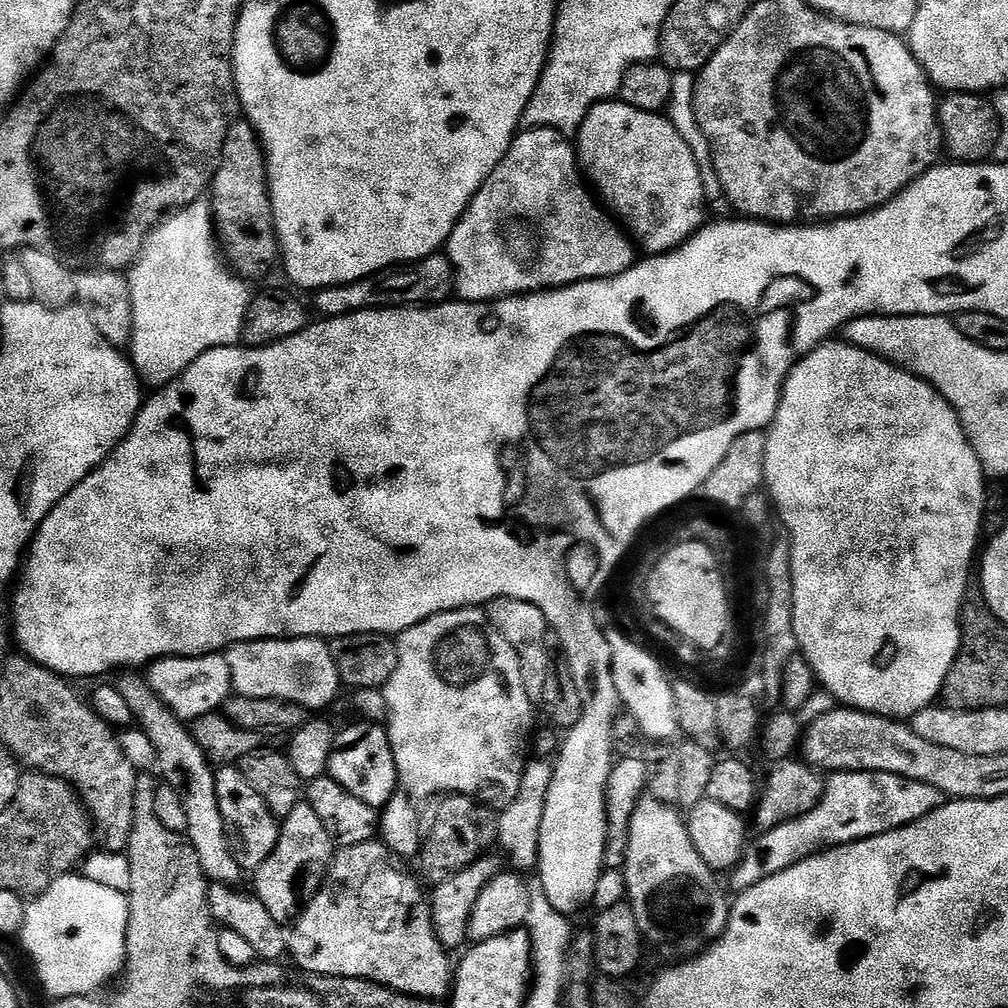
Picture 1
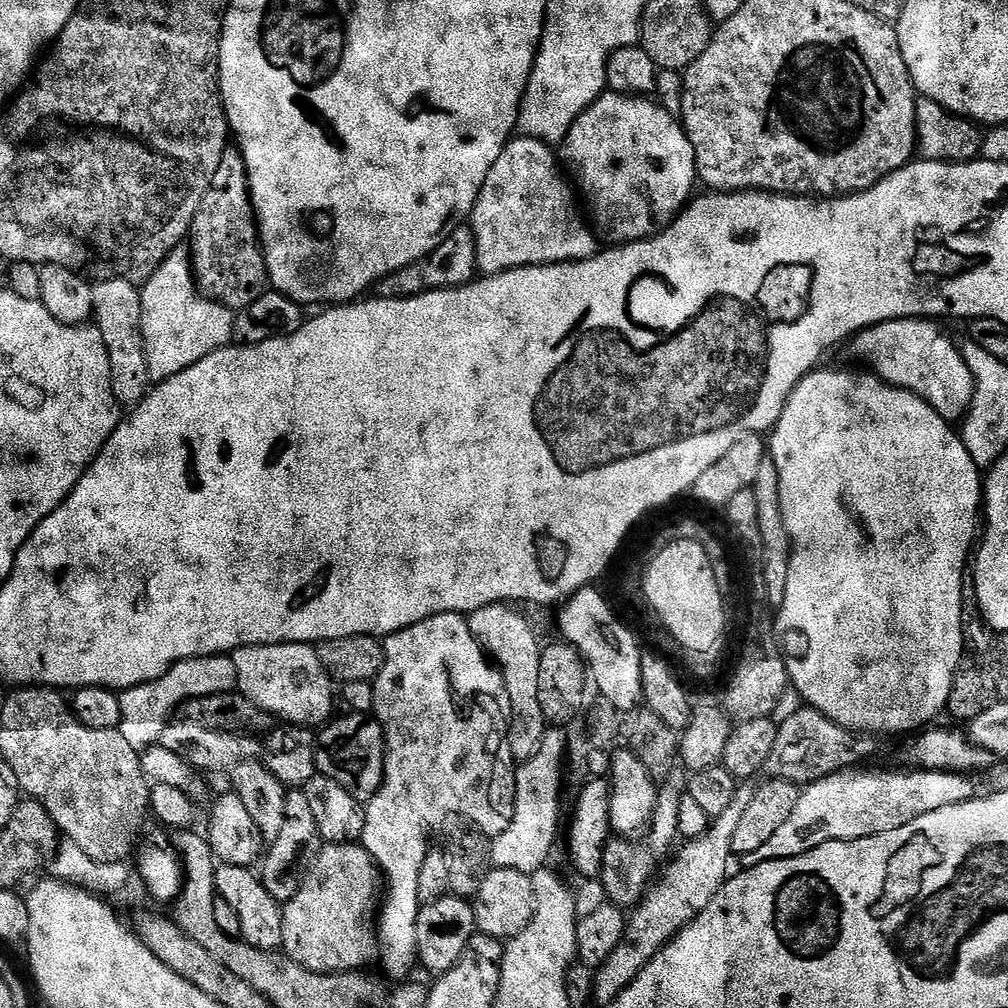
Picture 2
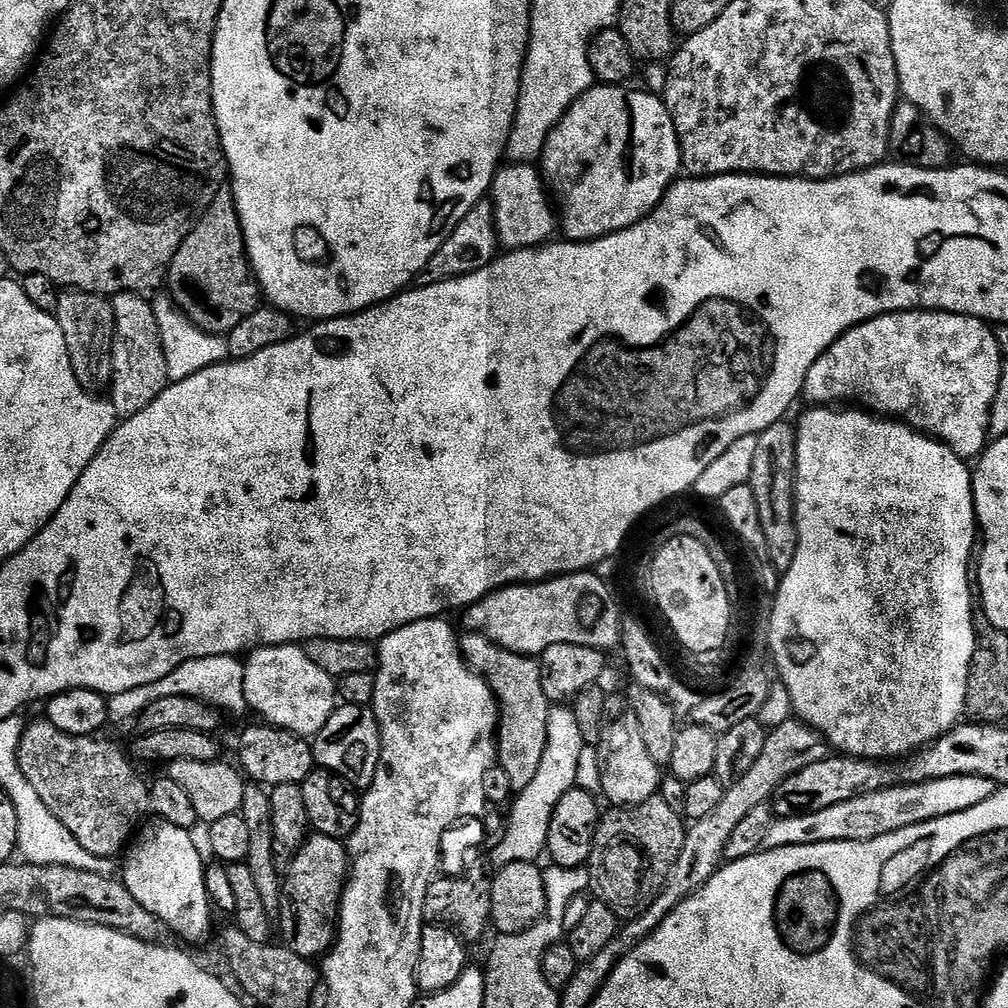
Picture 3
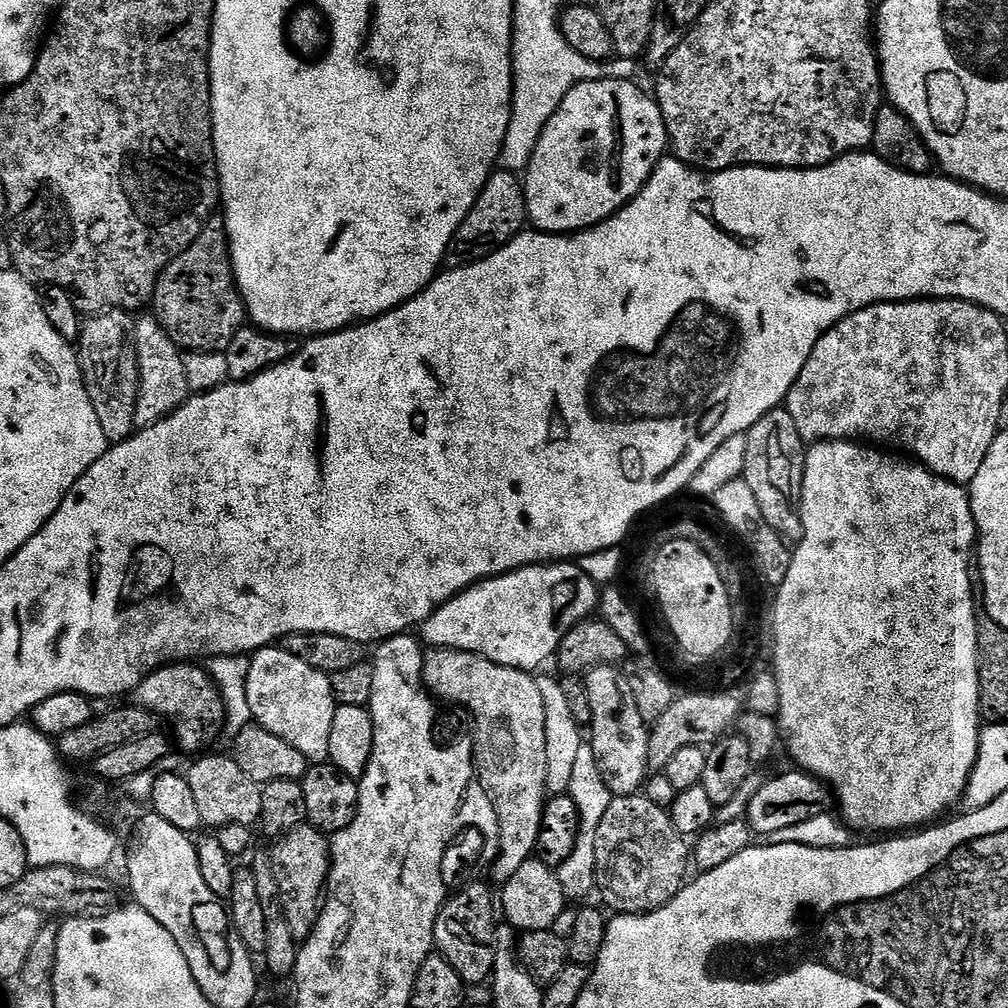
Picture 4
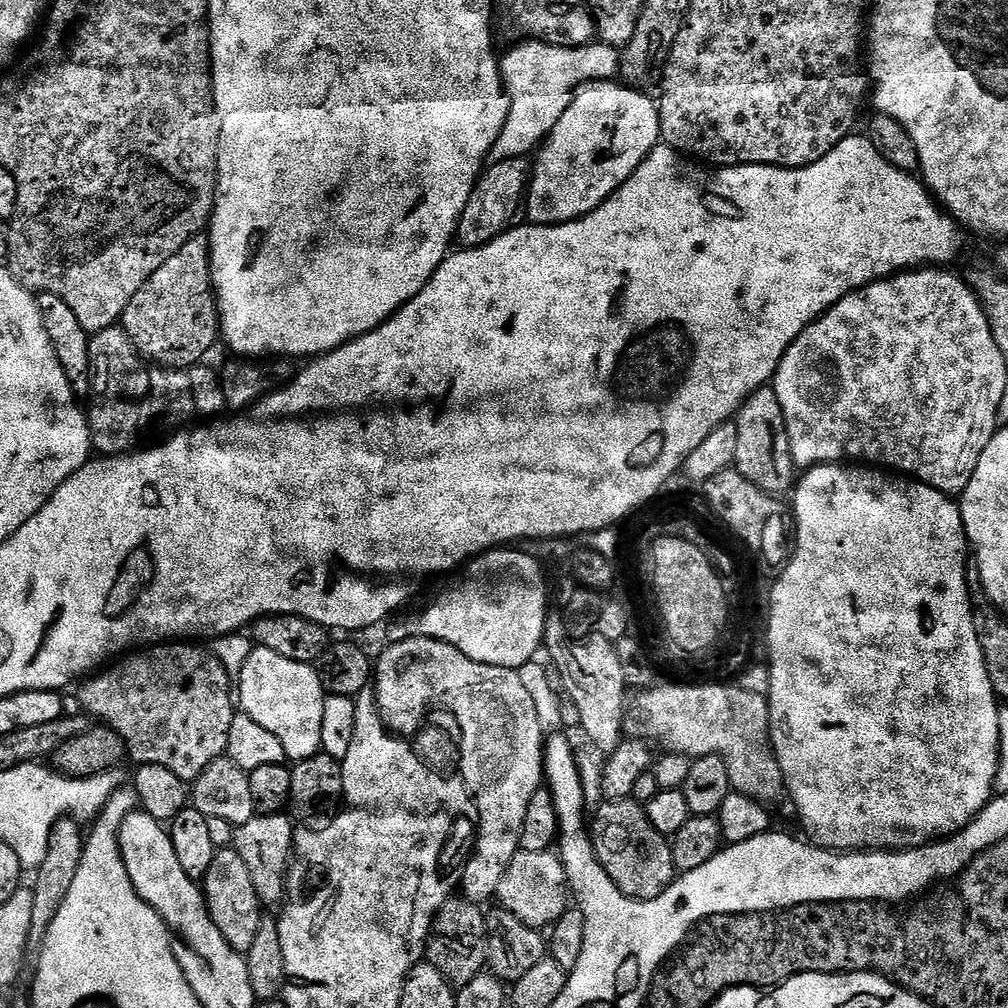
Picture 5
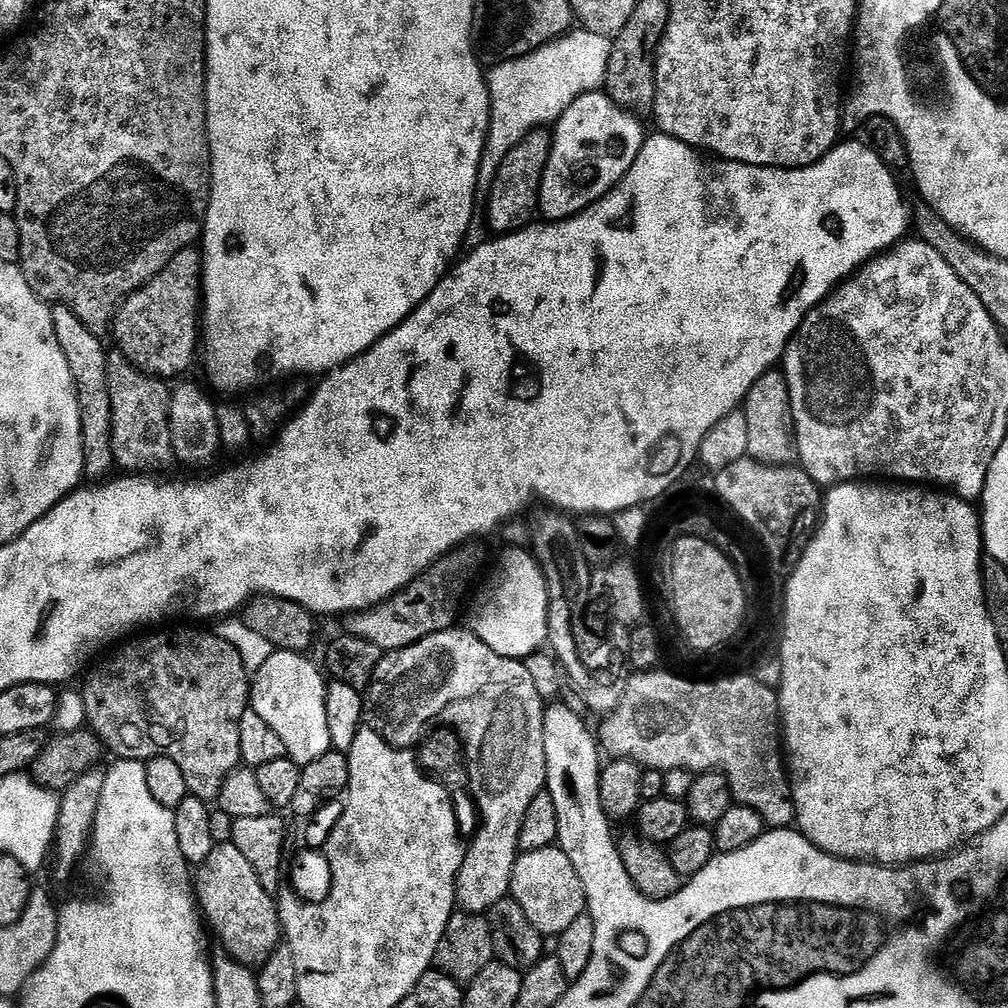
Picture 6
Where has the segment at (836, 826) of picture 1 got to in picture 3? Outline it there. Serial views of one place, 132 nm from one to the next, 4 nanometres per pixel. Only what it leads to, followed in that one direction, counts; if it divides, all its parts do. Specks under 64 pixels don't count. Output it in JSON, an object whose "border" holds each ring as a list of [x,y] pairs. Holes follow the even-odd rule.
{"border":[[[982,776],[938,778],[925,784],[878,790],[878,794],[862,794],[858,798],[850,798],[850,802],[838,802],[838,806],[826,806],[826,810],[818,810],[814,814],[773,819],[770,831],[766,833],[764,848],[882,838],[882,834],[894,834],[894,830],[902,830],[906,826],[970,810],[970,806],[986,802],[986,798],[990,798],[993,791],[992,781]]]}

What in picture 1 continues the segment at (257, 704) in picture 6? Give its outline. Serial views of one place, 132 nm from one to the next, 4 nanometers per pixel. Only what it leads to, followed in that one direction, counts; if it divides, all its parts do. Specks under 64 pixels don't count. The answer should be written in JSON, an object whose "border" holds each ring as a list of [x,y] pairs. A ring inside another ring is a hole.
{"border":[[[320,638],[254,640],[227,649],[226,655],[232,687],[237,696],[284,700],[287,704],[311,710],[334,703],[342,689],[332,649]]]}

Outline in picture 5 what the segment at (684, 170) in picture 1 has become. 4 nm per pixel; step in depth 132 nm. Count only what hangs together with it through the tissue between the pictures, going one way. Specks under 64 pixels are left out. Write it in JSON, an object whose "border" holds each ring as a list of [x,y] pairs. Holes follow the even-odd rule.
{"border":[[[593,80],[585,84],[564,104],[564,112],[556,125],[544,137],[530,172],[526,216],[533,224],[565,224],[580,220],[594,211],[638,170],[652,149],[661,143],[660,115],[655,99],[643,96],[643,91],[612,80]]]}

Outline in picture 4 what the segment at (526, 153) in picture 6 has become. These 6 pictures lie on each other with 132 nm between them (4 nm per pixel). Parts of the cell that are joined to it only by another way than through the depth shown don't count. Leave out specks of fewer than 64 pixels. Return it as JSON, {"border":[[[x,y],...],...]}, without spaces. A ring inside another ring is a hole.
{"border":[[[493,171],[488,177],[486,186],[478,194],[470,214],[466,214],[462,226],[458,226],[455,243],[450,249],[451,255],[464,256],[471,248],[476,254],[487,254],[502,244],[510,243],[525,227],[527,215],[528,208],[524,204],[524,186],[521,177],[514,172]]]}

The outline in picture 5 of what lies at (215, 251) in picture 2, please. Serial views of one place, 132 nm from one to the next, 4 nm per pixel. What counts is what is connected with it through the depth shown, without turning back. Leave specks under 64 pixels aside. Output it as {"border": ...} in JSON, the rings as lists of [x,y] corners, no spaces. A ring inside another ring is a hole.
{"border":[[[207,235],[190,238],[174,258],[160,269],[130,298],[122,317],[124,333],[145,361],[168,370],[191,370],[218,344],[220,309],[212,284],[212,245]]]}

